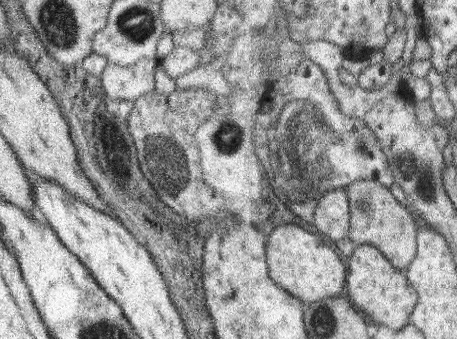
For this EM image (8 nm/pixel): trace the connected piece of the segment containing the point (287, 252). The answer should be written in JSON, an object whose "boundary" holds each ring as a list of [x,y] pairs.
{"boundary":[[[301,225],[279,227],[271,237],[269,259],[273,279],[301,299],[321,301],[333,295],[341,295],[347,289],[350,267],[347,267],[337,249],[323,241],[321,232],[313,233]]]}

